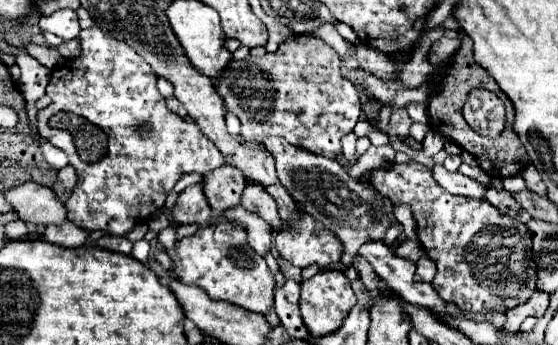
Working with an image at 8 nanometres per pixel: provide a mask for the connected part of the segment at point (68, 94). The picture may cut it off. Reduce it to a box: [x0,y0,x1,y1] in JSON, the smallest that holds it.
[36,26,224,236]

